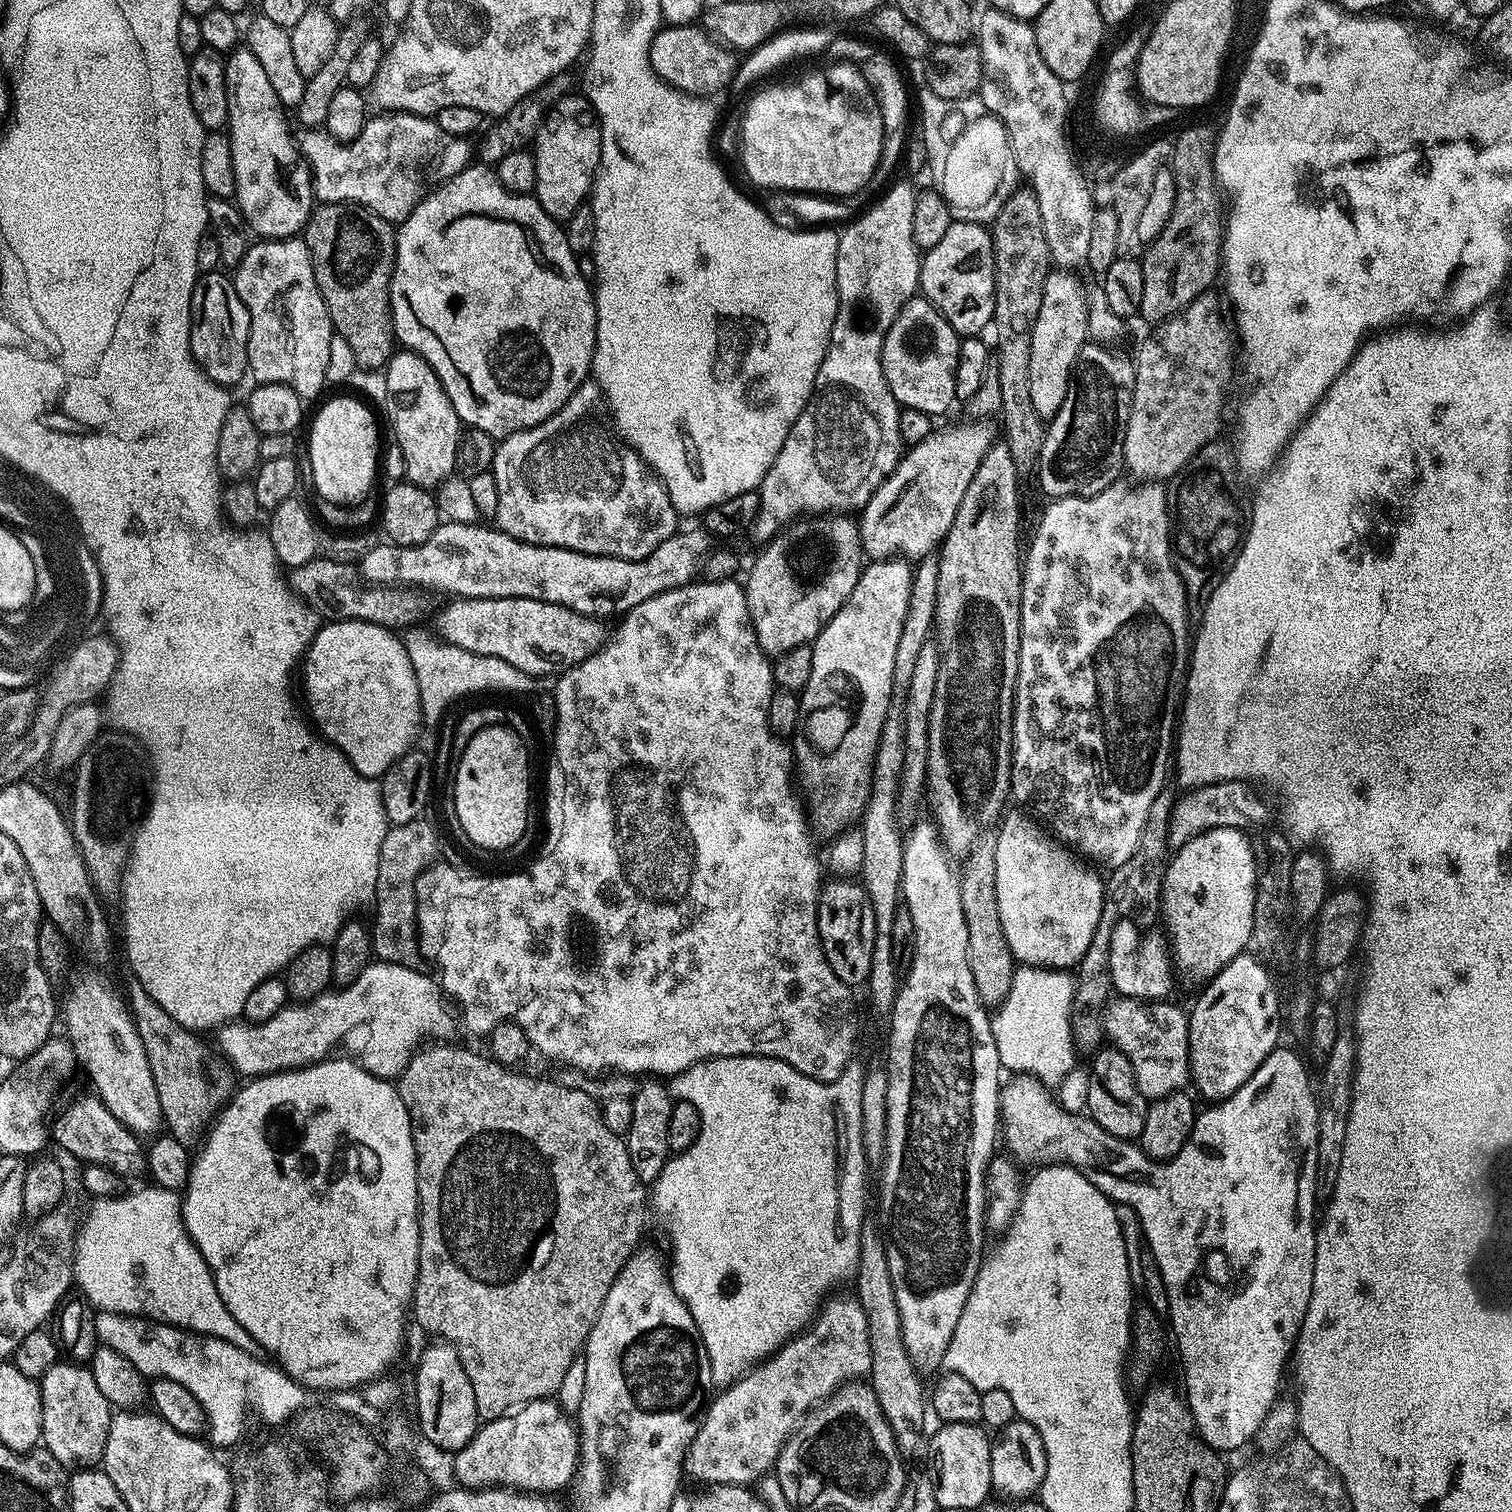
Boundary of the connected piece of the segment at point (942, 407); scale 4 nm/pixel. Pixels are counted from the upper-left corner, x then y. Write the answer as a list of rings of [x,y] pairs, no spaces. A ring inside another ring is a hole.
[[[917,294],[902,306],[898,318],[892,323],[892,328],[884,339],[884,349],[882,350],[882,370],[890,390],[894,394],[897,404],[922,410],[927,416],[939,418],[951,404],[957,403],[956,391],[954,390],[954,374],[958,366],[958,350],[960,349],[961,337],[942,318],[929,300],[925,300],[923,295]]]

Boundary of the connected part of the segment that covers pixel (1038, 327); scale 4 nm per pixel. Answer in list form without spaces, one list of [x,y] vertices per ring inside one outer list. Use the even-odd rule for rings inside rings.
[[[1063,266],[1049,271],[1048,277],[1046,278],[1046,286],[1042,290],[1042,306],[1038,306],[1038,318],[1034,322],[1034,334],[1032,335],[1032,341],[1030,342],[1030,402],[1034,402],[1034,410],[1038,410],[1038,414],[1046,422],[1051,422],[1051,420],[1058,414],[1058,410],[1062,410],[1062,402],[1066,402],[1068,385],[1072,383],[1072,370],[1076,366],[1076,361],[1080,359],[1080,351],[1082,351],[1086,341],[1089,339],[1088,302],[1090,299],[1090,292],[1089,289],[1084,289],[1083,282],[1080,281],[1075,274],[1075,271],[1069,270]]]

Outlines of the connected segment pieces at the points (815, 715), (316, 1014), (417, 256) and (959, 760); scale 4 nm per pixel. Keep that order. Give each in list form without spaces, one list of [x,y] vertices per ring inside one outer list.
[[[880,558],[869,563],[865,567],[864,573],[858,578],[858,586],[854,586],[850,598],[846,598],[846,602],[838,610],[838,614],[834,614],[834,618],[830,618],[830,622],[820,629],[820,633],[811,643],[814,666],[810,669],[810,682],[806,682],[803,692],[799,693],[800,710],[803,716],[798,725],[798,736],[801,736],[801,740],[794,744],[794,758],[798,772],[800,768],[801,774],[804,775],[805,786],[812,791],[812,800],[816,803],[816,816],[829,828],[829,833],[832,834],[849,827],[854,821],[863,817],[864,807],[868,804],[868,791],[872,785],[874,754],[882,734],[882,722],[886,722],[886,710],[890,706],[890,686],[894,678],[894,654],[898,651],[898,638],[902,635],[902,624],[906,622],[906,612],[910,602],[912,570],[913,565],[904,558]]]
[[[370,963],[354,982],[313,1000],[289,1003],[266,1022],[220,1025],[215,1033],[219,1055],[244,1078],[306,1068],[329,1058],[354,1058],[371,1076],[399,1077],[412,1053],[425,1043],[424,1036],[440,1038],[448,1028],[442,989],[433,977],[422,973],[405,964]]]
[[[479,162],[473,163],[471,166],[462,169],[457,176],[452,176],[449,180],[437,183],[435,186],[437,188],[434,189],[435,187],[433,187],[431,191],[425,195],[420,205],[402,221],[396,232],[396,262],[392,272],[390,293],[392,298],[392,325],[396,331],[396,339],[407,351],[417,352],[418,355],[432,367],[434,374],[438,374],[438,378],[442,382],[442,386],[446,390],[446,394],[450,398],[454,410],[458,414],[461,425],[482,430],[487,436],[493,438],[503,438],[515,432],[521,432],[527,428],[538,426],[542,422],[546,422],[546,418],[550,418],[554,415],[554,413],[576,393],[578,386],[589,379],[592,370],[592,355],[596,349],[596,297],[594,295],[593,285],[586,278],[582,278],[577,253],[570,250],[570,246],[564,237],[563,227],[561,227],[557,221],[553,220],[550,214],[546,214],[546,210],[542,210],[542,206],[536,201],[535,195],[519,196],[510,190],[506,190],[506,186],[502,186],[502,182],[497,178],[495,171],[493,171],[491,167]]]
[[[996,442],[988,449],[988,453],[982,458],[982,462],[978,466],[974,478],[970,478],[970,486],[966,486],[966,494],[962,497],[962,502],[958,506],[958,514],[954,514],[954,522],[950,526],[947,536],[942,541],[942,547],[939,549],[940,565],[938,566],[938,606],[936,607],[936,623],[934,632],[937,636],[940,646],[940,661],[938,662],[938,682],[934,685],[934,706],[930,710],[928,717],[930,718],[930,750],[928,751],[928,782],[927,789],[932,790],[932,800],[936,803],[936,816],[938,827],[942,833],[942,838],[947,844],[949,851],[956,854],[967,853],[968,848],[972,845],[972,840],[980,832],[981,828],[989,825],[992,819],[999,817],[1005,811],[1004,799],[1007,801],[1010,796],[1012,786],[1012,701],[1016,699],[1016,675],[1018,674],[1018,654],[1020,653],[1020,582],[1022,579],[1022,550],[1020,548],[1020,480],[1016,477],[1018,466],[1014,462],[1014,458],[1010,454],[1007,443]]]

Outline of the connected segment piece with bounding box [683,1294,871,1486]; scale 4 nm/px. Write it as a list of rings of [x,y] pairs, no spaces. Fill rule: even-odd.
[[[829,1295],[823,1301],[809,1327],[791,1337],[787,1344],[782,1345],[768,1359],[761,1360],[739,1380],[727,1385],[721,1391],[724,1393],[707,1405],[698,1434],[690,1442],[688,1452],[684,1455],[683,1471],[687,1475],[689,1472],[694,1479],[701,1480],[701,1485],[704,1486],[752,1486],[755,1480],[763,1481],[775,1469],[776,1460],[779,1459],[784,1444],[796,1435],[809,1413],[823,1404],[829,1396],[835,1395],[840,1388],[869,1375],[871,1340],[870,1334],[867,1333],[866,1314],[855,1295],[836,1295]]]

